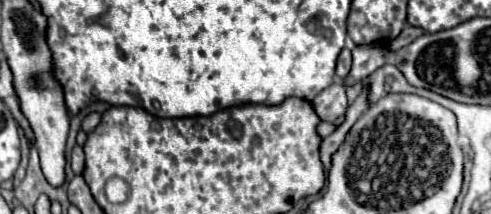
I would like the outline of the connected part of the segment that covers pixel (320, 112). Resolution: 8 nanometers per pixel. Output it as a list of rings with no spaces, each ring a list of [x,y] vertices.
[[[331,84],[323,92],[319,92],[311,100],[317,116],[325,122],[333,122],[335,118],[343,116],[347,112],[347,96],[343,84]]]

